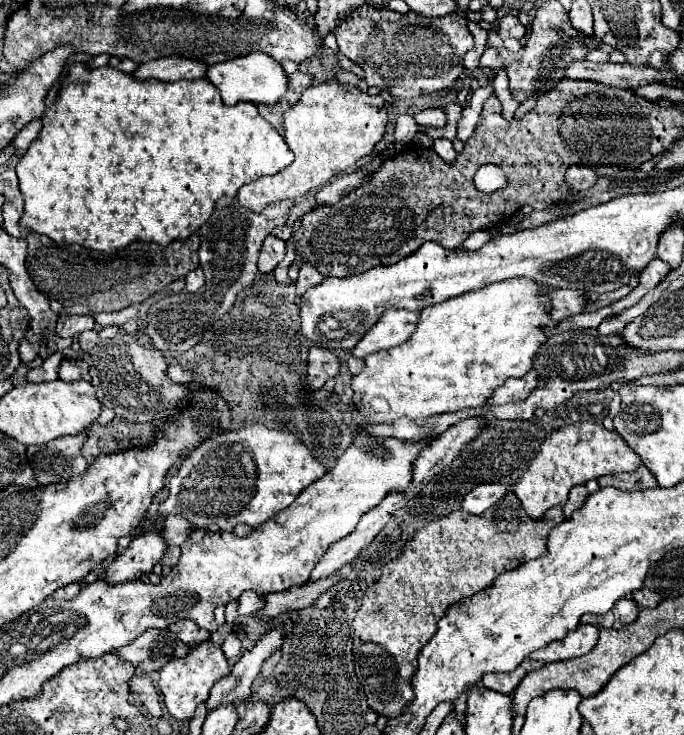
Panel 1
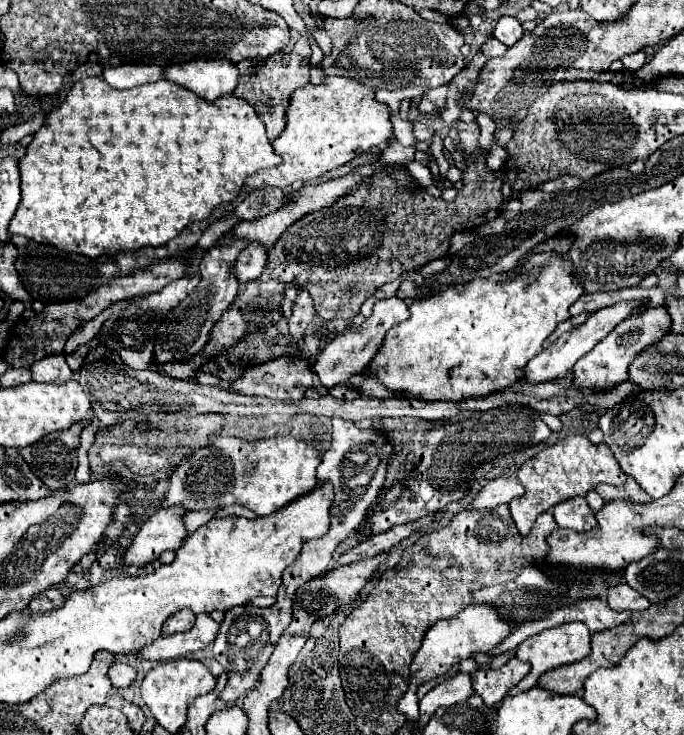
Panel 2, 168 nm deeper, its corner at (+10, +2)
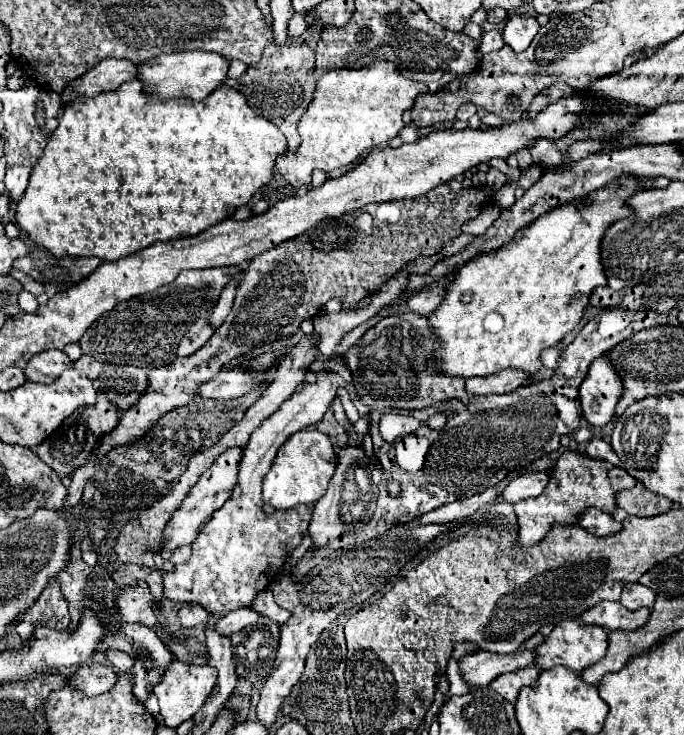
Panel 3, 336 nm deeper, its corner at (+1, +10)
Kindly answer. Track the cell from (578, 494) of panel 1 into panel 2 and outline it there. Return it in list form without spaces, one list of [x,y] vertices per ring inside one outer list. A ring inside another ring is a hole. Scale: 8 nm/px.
[[[578,496],[556,504],[554,510],[552,510],[552,514],[554,514],[554,520],[556,520],[556,524],[560,528],[570,528],[570,530],[586,532],[586,530],[590,530],[590,528],[596,526],[594,512],[586,504],[586,500],[578,498]]]

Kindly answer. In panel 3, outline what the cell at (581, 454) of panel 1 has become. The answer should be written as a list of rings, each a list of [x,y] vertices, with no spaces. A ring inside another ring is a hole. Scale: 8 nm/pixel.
[[[565,452],[557,460],[555,468],[549,472],[547,490],[533,500],[529,498],[529,500],[517,502],[513,506],[517,524],[519,524],[517,544],[519,546],[535,546],[537,542],[543,540],[543,534],[547,534],[551,530],[551,526],[577,524],[579,516],[587,508],[599,508],[605,514],[613,514],[615,512],[615,494],[619,490],[633,488],[635,484],[637,484],[635,478],[631,478],[625,470],[611,466],[607,460],[593,460],[593,458],[587,458],[585,454]]]

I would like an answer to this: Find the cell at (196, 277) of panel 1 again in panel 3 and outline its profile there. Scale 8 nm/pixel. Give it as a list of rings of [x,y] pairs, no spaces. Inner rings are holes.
[[[241,266],[211,268],[209,272],[181,272],[177,280],[165,288],[135,296],[117,304],[107,314],[99,316],[77,342],[83,354],[105,364],[131,364],[139,368],[165,366],[177,358],[177,348],[187,326],[217,304],[223,288],[237,278]]]

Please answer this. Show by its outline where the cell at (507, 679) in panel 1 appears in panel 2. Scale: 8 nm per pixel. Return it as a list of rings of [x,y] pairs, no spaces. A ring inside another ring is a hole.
[[[510,658],[498,670],[474,670],[470,676],[472,676],[474,692],[488,706],[494,706],[494,704],[500,704],[504,694],[512,686],[516,686],[528,672],[530,672],[528,662],[520,662],[518,658]]]

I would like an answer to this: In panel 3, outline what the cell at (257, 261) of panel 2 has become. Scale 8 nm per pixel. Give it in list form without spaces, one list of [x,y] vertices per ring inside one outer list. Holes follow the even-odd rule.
[[[233,280],[227,290],[223,290],[223,294],[221,294],[221,298],[219,298],[219,302],[217,302],[217,306],[215,306],[211,318],[209,318],[209,326],[211,326],[213,330],[217,330],[217,328],[225,322],[227,314],[231,312],[233,298],[235,298],[235,288],[237,288],[237,280]]]

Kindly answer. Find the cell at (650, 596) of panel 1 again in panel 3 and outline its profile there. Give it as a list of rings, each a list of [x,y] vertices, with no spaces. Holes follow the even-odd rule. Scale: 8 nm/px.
[[[627,584],[623,586],[623,594],[621,594],[621,604],[627,610],[639,610],[643,606],[651,608],[655,602],[655,592],[643,584]]]

